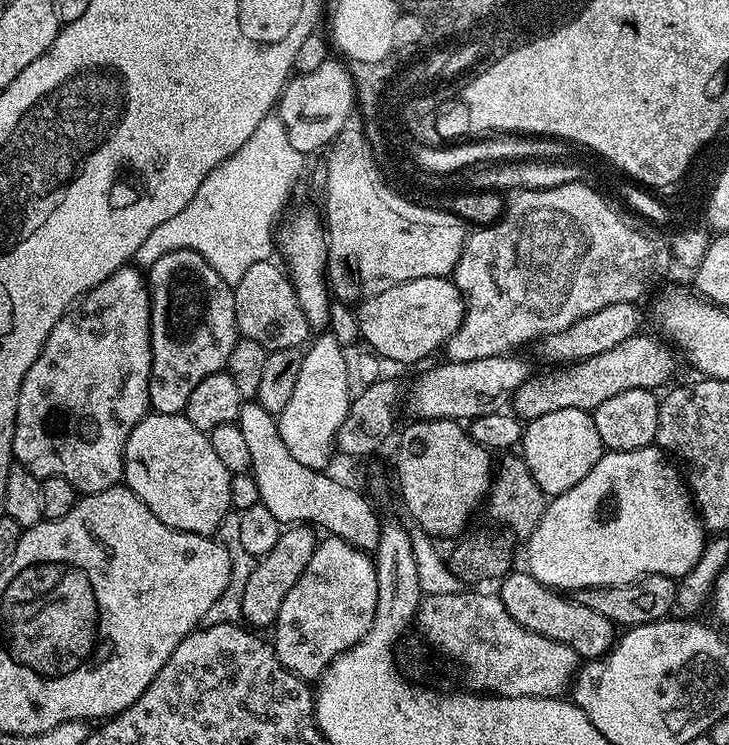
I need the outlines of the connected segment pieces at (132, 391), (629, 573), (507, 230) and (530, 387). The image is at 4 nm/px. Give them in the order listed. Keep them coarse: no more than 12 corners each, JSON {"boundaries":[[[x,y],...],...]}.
{"boundaries":[[[145,273],[56,323],[12,455],[77,493],[123,481],[150,412]],[[661,449],[605,451],[547,501],[553,590],[679,578],[706,529]],[[575,185],[465,239],[474,362],[643,301],[670,252]],[[637,334],[512,395],[527,422],[591,412],[622,390],[660,390],[678,356]]]}

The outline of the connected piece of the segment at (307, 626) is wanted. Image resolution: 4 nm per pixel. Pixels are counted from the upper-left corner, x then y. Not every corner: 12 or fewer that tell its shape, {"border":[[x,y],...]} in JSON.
{"border":[[317,543],[274,625],[278,662],[319,681],[370,630],[375,559]]}

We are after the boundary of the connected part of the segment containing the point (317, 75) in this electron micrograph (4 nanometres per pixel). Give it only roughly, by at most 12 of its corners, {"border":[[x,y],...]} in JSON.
{"border":[[347,63],[296,72],[278,115],[294,150],[327,149],[354,116]]}

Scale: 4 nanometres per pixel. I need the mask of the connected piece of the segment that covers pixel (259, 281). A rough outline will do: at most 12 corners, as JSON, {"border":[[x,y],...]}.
{"border":[[254,262],[234,285],[236,331],[268,353],[310,340],[287,271]]}

